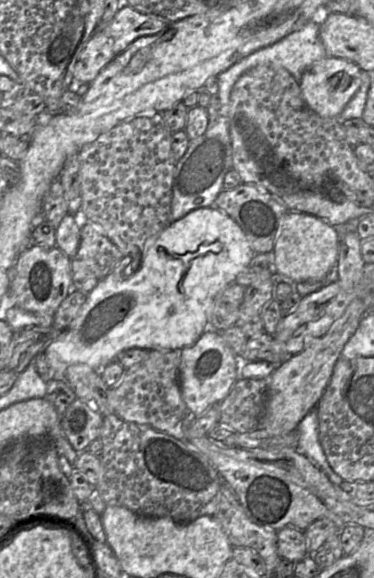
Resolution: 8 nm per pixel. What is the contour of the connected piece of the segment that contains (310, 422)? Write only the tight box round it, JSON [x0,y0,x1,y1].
[297,407,344,485]

